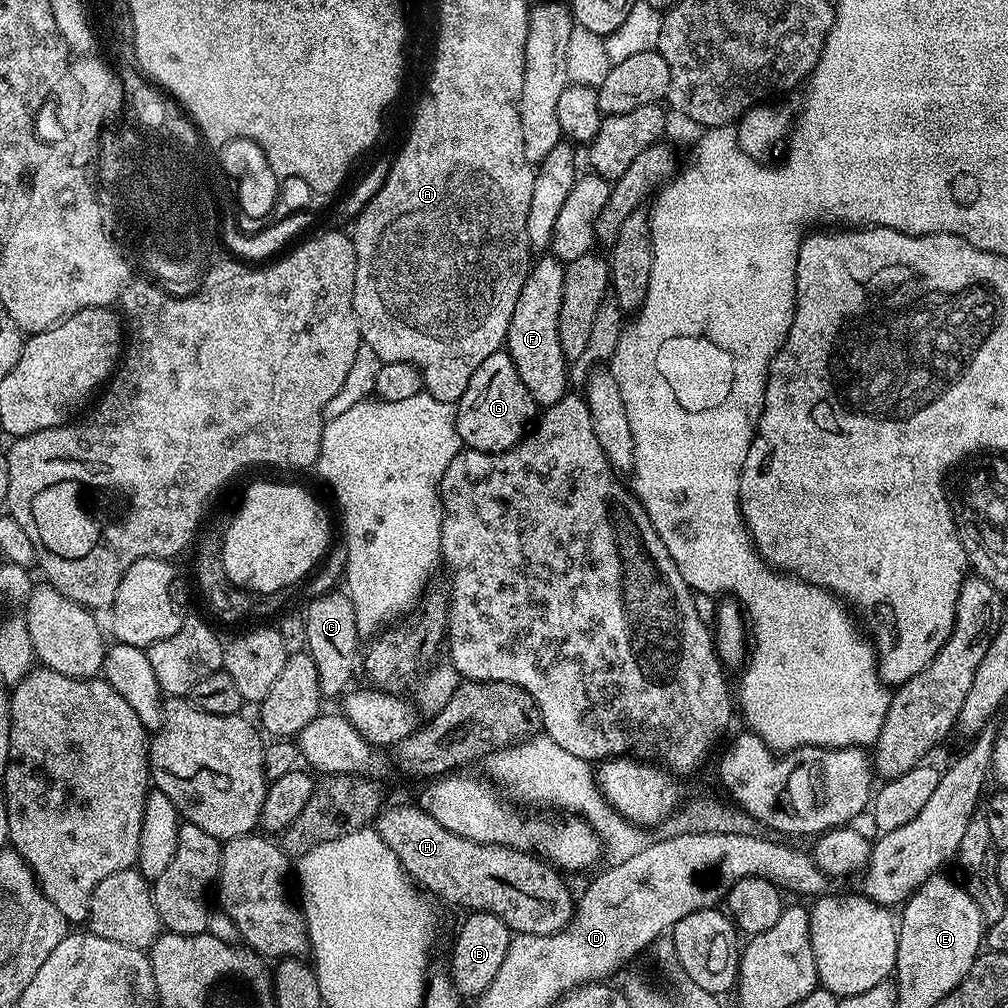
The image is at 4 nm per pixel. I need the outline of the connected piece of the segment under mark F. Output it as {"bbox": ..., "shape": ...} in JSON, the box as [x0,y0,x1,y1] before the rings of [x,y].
{"bbox":[506,254,570,409],"shape":[[[551,254],[541,256],[544,257],[541,260],[539,257],[529,267],[528,277],[522,286],[522,294],[518,294],[518,302],[514,306],[514,314],[510,318],[510,326],[508,327],[506,350],[510,354],[514,366],[518,366],[518,374],[522,378],[526,390],[530,390],[530,398],[534,398],[534,402],[541,409],[546,409],[554,406],[554,402],[558,402],[564,396],[569,395],[570,364],[562,354],[562,342],[558,342],[558,310],[562,310],[564,264]]]}

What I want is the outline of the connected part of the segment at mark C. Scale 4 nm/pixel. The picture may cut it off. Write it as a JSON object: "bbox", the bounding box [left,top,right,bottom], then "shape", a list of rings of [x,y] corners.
{"bbox":[302,591,362,698],"shape":[[[347,591],[324,592],[309,602],[308,609],[303,609],[302,615],[306,622],[306,651],[314,658],[314,666],[318,666],[320,695],[324,698],[339,697],[353,683],[352,675],[358,672],[358,653],[362,648],[354,602]]]}

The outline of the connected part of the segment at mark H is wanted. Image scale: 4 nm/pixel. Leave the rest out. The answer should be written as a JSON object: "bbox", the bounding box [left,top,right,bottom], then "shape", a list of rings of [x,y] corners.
{"bbox":[374,804,574,936],"shape":[[[402,804],[400,806],[387,807],[383,809],[375,821],[374,827],[383,841],[386,842],[390,850],[393,850],[396,857],[398,857],[400,864],[403,866],[405,872],[409,877],[419,886],[423,888],[425,893],[437,896],[440,900],[445,900],[448,904],[457,904],[458,907],[464,908],[468,912],[489,912],[498,918],[502,918],[502,922],[506,922],[506,926],[511,928],[516,934],[538,934],[545,936],[546,934],[554,934],[561,932],[563,928],[568,927],[572,923],[572,914],[574,911],[574,895],[568,889],[568,884],[563,875],[557,869],[553,868],[547,860],[541,860],[539,856],[531,852],[523,852],[517,848],[507,848],[501,844],[479,844],[470,838],[462,838],[458,834],[454,834],[450,830],[446,830],[446,826],[442,826],[439,822],[434,822],[434,818],[430,818],[425,811],[419,808],[419,805]]]}

